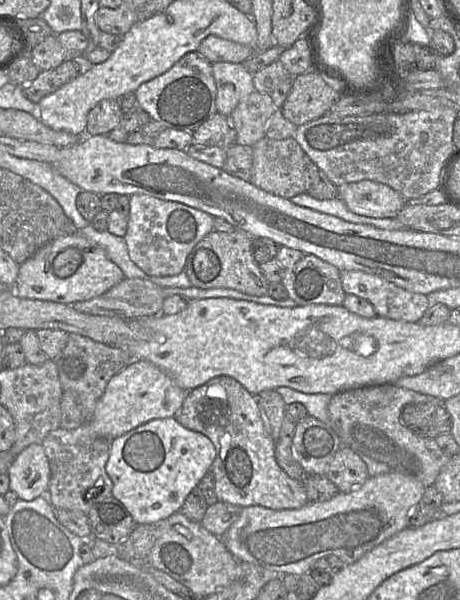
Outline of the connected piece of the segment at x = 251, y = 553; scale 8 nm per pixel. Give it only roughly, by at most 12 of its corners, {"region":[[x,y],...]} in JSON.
{"region":[[390,471],[298,509],[243,507],[239,562],[303,576],[409,526],[425,488]]}

